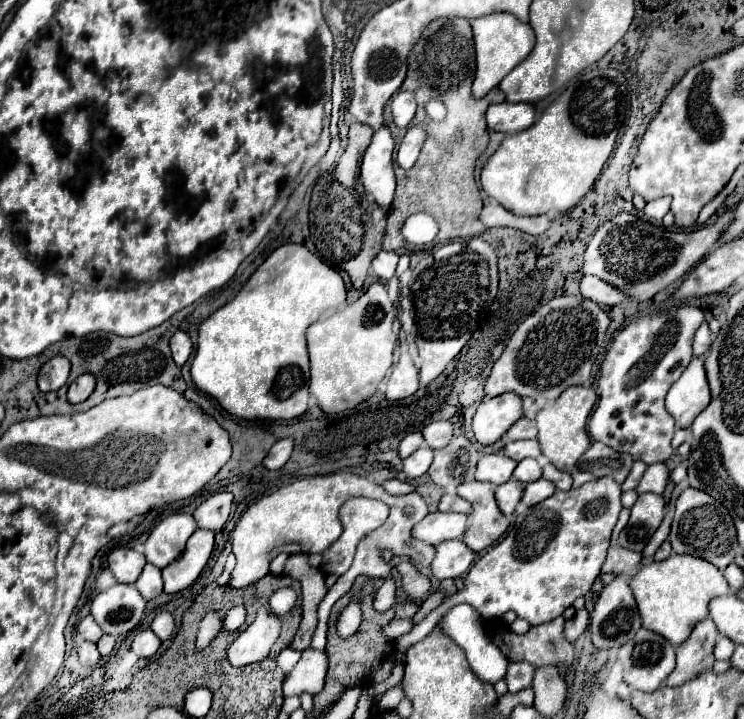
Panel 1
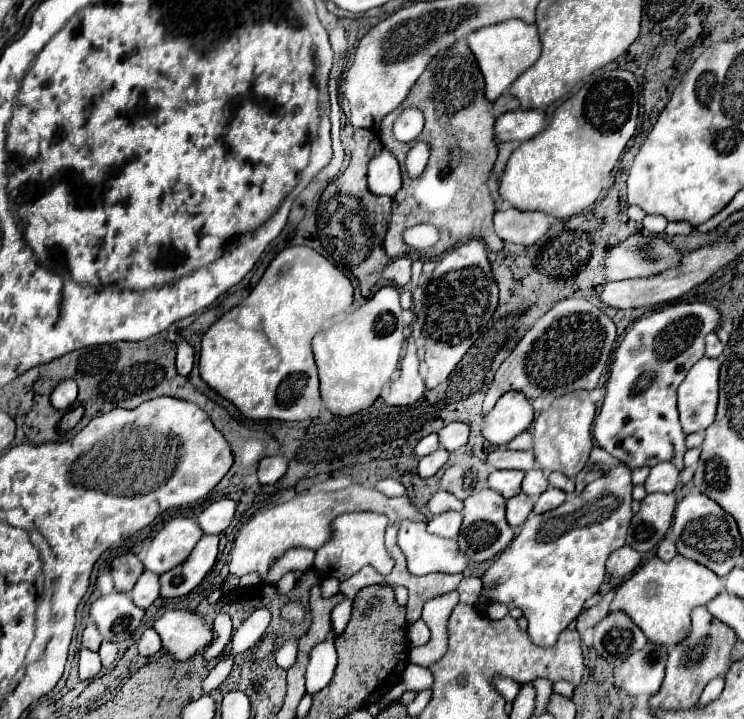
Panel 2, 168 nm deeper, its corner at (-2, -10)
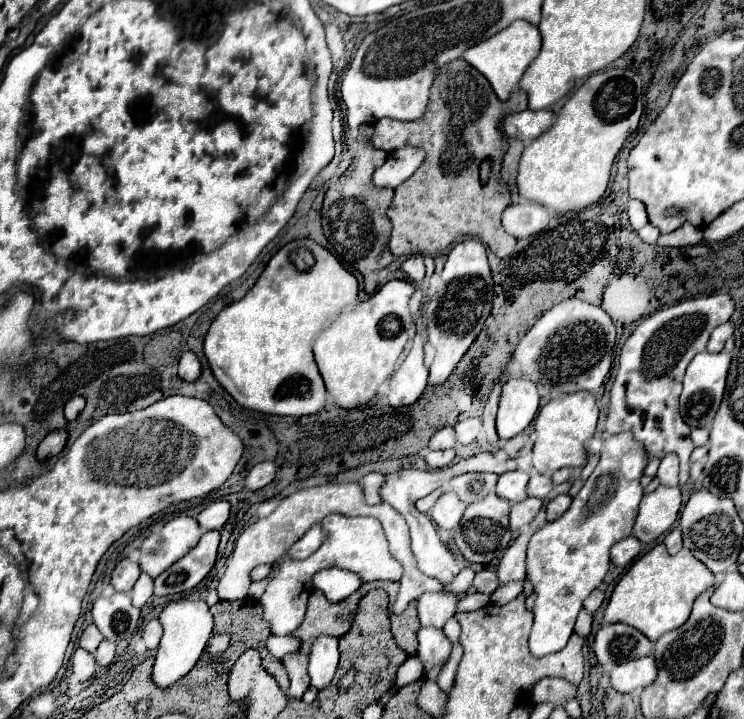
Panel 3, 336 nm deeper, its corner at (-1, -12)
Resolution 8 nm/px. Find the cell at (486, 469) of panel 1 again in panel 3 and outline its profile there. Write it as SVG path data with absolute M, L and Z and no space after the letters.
M513 470L513 472L501 474L499 482L497 482L497 494L501 498L507 498L509 502L517 504L527 498L527 482L529 482L529 474L523 470Z

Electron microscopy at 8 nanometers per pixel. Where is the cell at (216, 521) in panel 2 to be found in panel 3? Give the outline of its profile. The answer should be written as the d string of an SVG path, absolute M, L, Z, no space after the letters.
M219 500L219 502L213 502L209 504L199 516L197 516L197 522L203 530L219 530L227 518L229 518L229 502L225 500Z

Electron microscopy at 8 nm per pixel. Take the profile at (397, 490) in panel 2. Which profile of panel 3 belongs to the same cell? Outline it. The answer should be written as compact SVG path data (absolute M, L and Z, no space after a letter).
M371 472L371 474L365 474L361 478L361 488L363 488L363 494L365 494L365 502L369 502L369 504L381 502L379 500L379 484L383 484L383 474Z

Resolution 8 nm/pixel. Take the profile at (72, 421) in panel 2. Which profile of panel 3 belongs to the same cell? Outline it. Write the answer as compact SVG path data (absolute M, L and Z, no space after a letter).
M55 430L55 432L47 434L45 440L37 448L37 460L43 462L51 456L57 456L65 448L65 442L67 442L67 432L63 432L63 430Z

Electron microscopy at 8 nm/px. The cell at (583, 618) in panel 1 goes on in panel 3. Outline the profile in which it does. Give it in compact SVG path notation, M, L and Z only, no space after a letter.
M597 588L597 590L593 590L593 592L587 596L587 600L585 600L585 608L593 614L593 612L601 606L601 602L603 602L603 592Z

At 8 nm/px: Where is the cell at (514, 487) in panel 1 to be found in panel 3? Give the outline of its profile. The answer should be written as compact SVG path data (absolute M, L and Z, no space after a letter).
M527 498L519 504L515 504L511 510L511 530L519 530L521 526L529 524L537 516L541 506L543 506L543 500L539 500L539 498Z

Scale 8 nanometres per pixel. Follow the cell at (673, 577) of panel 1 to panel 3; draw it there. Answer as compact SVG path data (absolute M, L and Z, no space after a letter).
M659 542L653 550L635 560L613 588L613 594L605 608L605 624L625 622L641 630L651 642L655 642L671 628L679 628L687 622L693 600L701 592L711 588L713 582L715 576L687 548L671 556L667 548L663 548L663 542Z

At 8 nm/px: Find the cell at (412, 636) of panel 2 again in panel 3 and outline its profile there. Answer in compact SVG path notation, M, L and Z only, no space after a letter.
M421 628L419 630L419 658L425 664L425 670L429 672L433 666L443 666L449 660L453 644L443 634L443 630L437 628Z

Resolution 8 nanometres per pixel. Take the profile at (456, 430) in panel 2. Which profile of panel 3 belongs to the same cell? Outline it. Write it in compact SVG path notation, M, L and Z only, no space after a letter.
M469 418L469 420L463 420L455 426L455 432L457 432L457 440L461 444L471 444L475 438L477 438L477 432L481 428L481 420L479 418Z

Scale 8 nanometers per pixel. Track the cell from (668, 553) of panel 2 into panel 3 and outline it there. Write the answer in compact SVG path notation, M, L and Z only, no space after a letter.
M675 528L675 530L671 530L667 536L665 536L665 546L667 546L667 550L671 552L671 554L677 554L681 548L683 548L683 536L681 536L681 530L679 528Z

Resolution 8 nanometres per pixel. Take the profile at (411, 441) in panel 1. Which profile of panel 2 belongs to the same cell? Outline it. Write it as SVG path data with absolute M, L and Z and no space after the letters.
M428 434L428 436L424 436L424 438L416 444L414 454L416 454L418 458L422 458L422 456L432 454L434 450L438 450L438 436L436 436L436 434Z

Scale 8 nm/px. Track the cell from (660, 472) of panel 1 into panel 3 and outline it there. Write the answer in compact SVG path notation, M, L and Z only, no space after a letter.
M667 454L663 460L661 460L661 466L659 466L659 472L657 472L661 484L679 484L679 458L677 454Z

